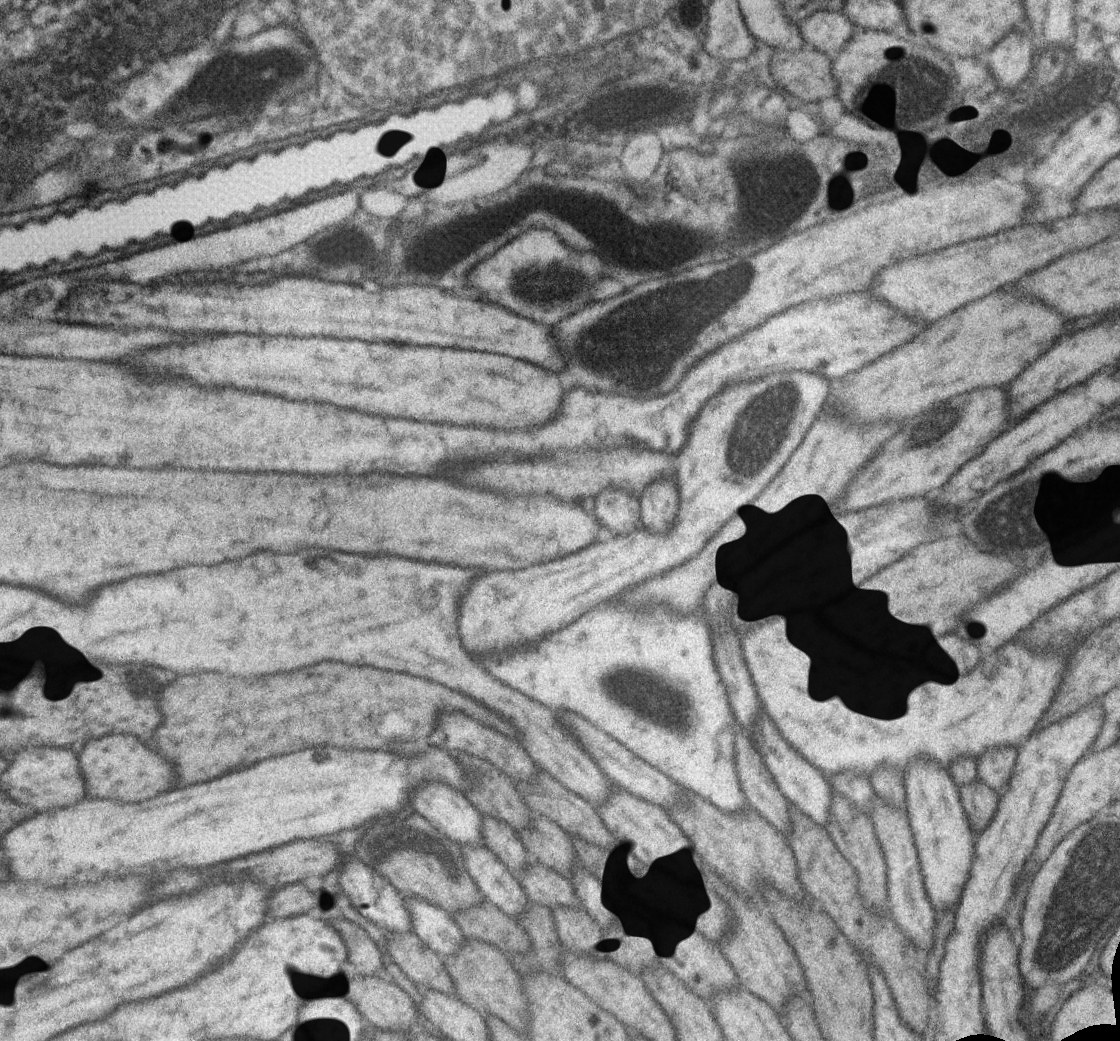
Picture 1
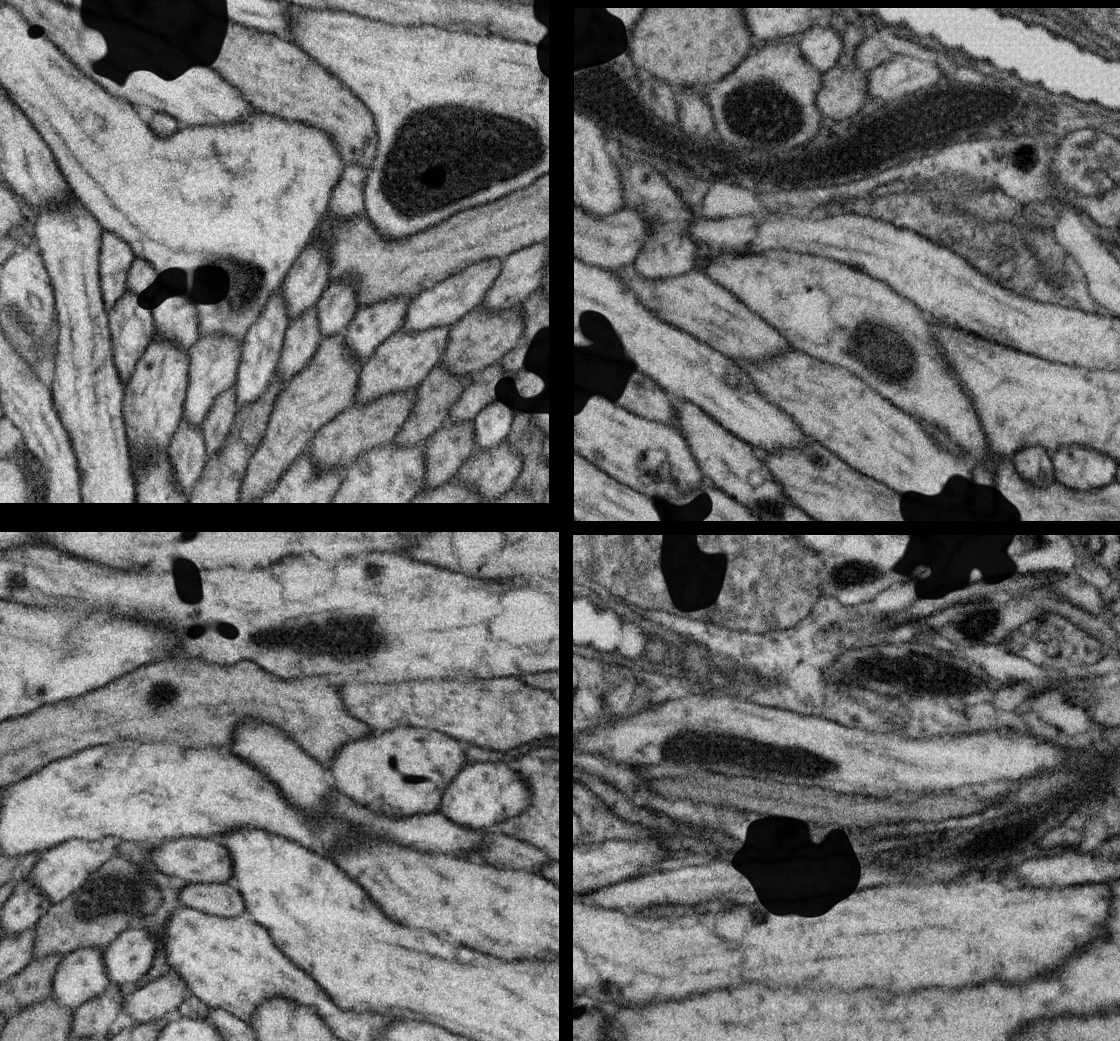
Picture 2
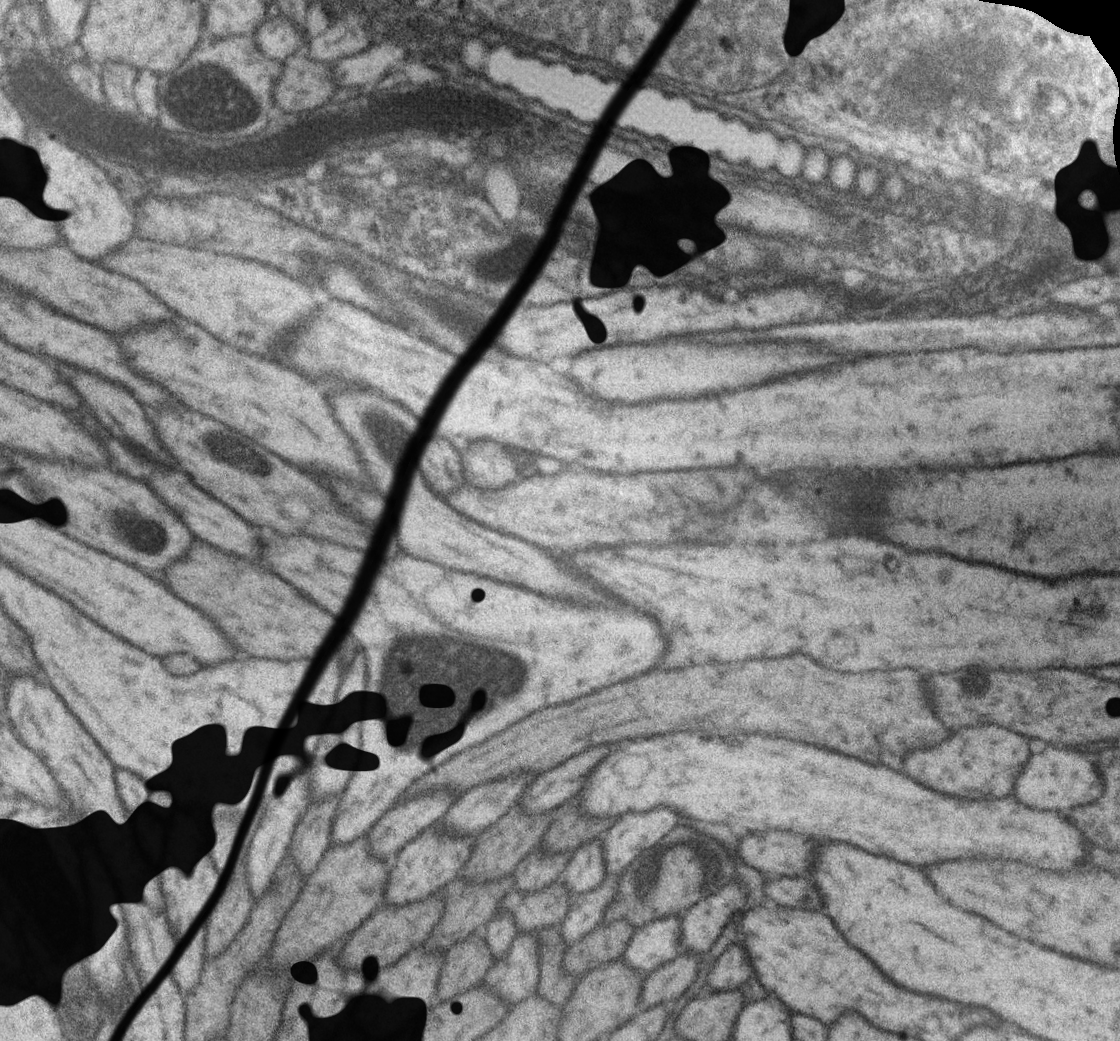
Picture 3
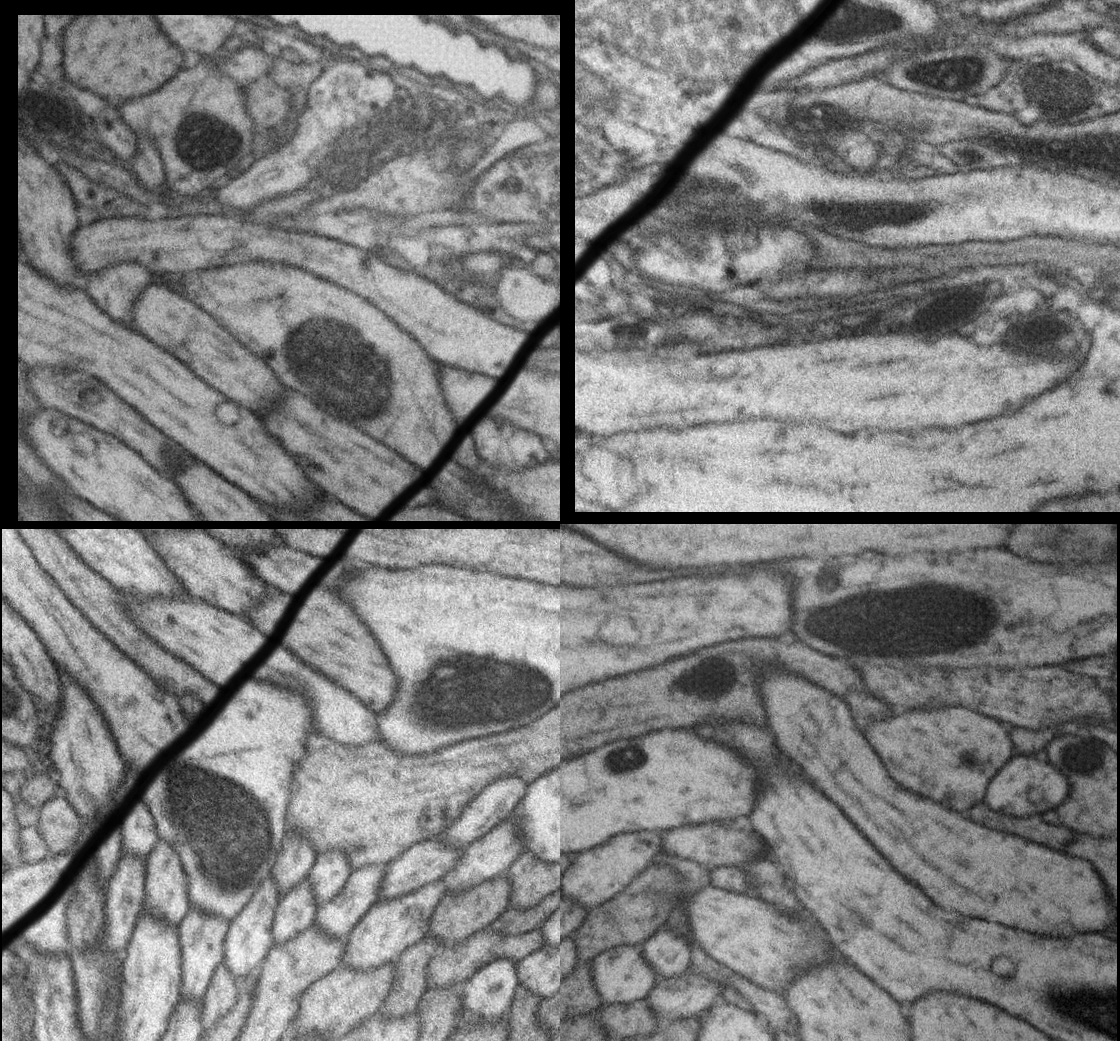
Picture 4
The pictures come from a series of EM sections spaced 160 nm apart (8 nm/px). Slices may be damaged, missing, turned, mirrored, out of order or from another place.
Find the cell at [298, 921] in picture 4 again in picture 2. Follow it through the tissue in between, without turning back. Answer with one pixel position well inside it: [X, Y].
[303, 336]

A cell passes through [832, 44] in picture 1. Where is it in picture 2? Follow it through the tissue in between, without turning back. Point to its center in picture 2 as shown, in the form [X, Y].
[821, 46]

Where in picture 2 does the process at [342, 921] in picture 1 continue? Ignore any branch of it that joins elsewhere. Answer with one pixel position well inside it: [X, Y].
[147, 1004]

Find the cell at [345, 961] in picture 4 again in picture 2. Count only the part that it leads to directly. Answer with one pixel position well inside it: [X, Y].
[403, 359]

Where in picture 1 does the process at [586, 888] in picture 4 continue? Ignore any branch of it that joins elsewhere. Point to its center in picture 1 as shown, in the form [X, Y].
[442, 806]

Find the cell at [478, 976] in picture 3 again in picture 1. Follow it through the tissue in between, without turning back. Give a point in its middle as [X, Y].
[630, 941]

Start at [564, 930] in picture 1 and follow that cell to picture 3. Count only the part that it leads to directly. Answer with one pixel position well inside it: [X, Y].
[514, 978]

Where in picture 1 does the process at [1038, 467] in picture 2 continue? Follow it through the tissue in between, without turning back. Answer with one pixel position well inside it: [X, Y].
[659, 505]

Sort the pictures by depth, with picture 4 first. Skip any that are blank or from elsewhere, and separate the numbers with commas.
4, 2, 3, 1

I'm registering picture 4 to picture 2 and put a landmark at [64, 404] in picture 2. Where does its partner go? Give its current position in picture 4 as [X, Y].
[63, 939]

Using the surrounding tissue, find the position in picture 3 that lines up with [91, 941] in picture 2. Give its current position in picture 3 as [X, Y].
[644, 926]

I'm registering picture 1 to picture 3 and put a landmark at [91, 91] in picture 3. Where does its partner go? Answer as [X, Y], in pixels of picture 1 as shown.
[1034, 88]

